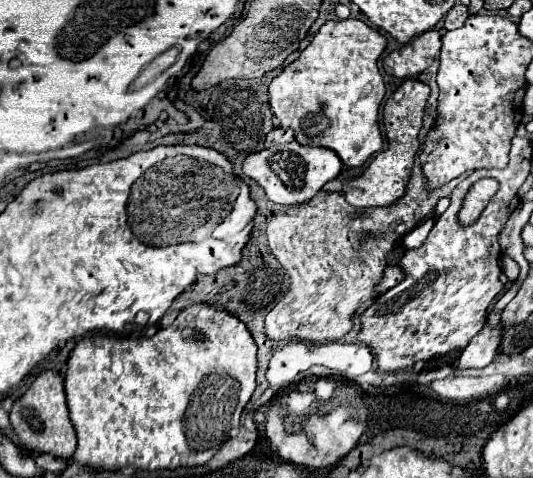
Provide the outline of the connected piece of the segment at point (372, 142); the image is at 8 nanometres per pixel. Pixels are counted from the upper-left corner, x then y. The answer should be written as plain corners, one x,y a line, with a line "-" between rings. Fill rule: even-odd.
359,19
327,21
313,37
313,41
301,51
301,55
291,65
287,65
269,85
269,105
275,117
281,121
281,127
293,129
295,141
301,145
335,151
347,167
365,165
365,161
383,147
379,129
379,105
385,97
385,83
379,73
377,59
385,45
385,37

